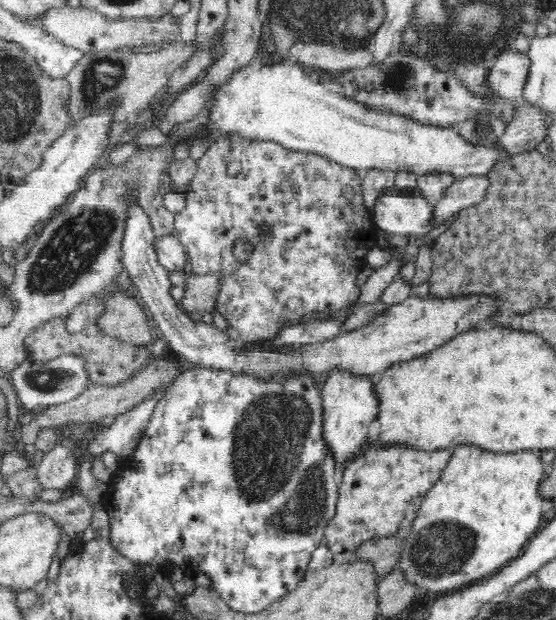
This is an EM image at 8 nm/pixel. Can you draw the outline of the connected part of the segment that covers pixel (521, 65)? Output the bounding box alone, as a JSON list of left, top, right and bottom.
[489,49,531,102]

